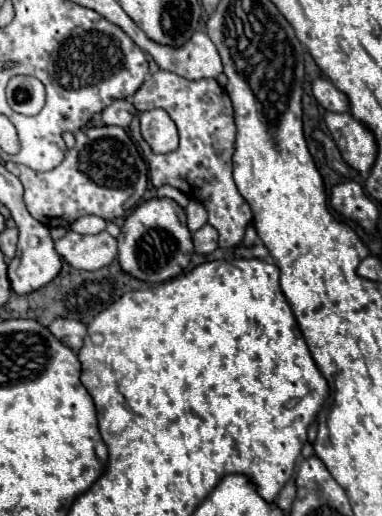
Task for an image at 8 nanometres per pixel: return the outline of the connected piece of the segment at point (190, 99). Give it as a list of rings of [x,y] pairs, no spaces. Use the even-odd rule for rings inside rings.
[[[159,69],[157,73],[149,75],[147,81],[137,89],[137,93],[133,95],[133,105],[137,115],[129,125],[129,135],[135,147],[141,151],[141,155],[147,159],[149,179],[153,187],[161,187],[163,183],[167,183],[179,189],[189,199],[203,203],[209,215],[209,225],[215,227],[219,233],[219,247],[229,249],[239,245],[245,237],[245,229],[249,227],[253,215],[251,215],[249,203],[241,197],[231,177],[235,123],[233,123],[231,101],[225,89],[215,79],[189,81],[185,77]],[[155,107],[165,109],[179,129],[181,145],[175,153],[167,153],[167,155],[151,153],[149,145],[143,141],[139,133],[139,113]]]

